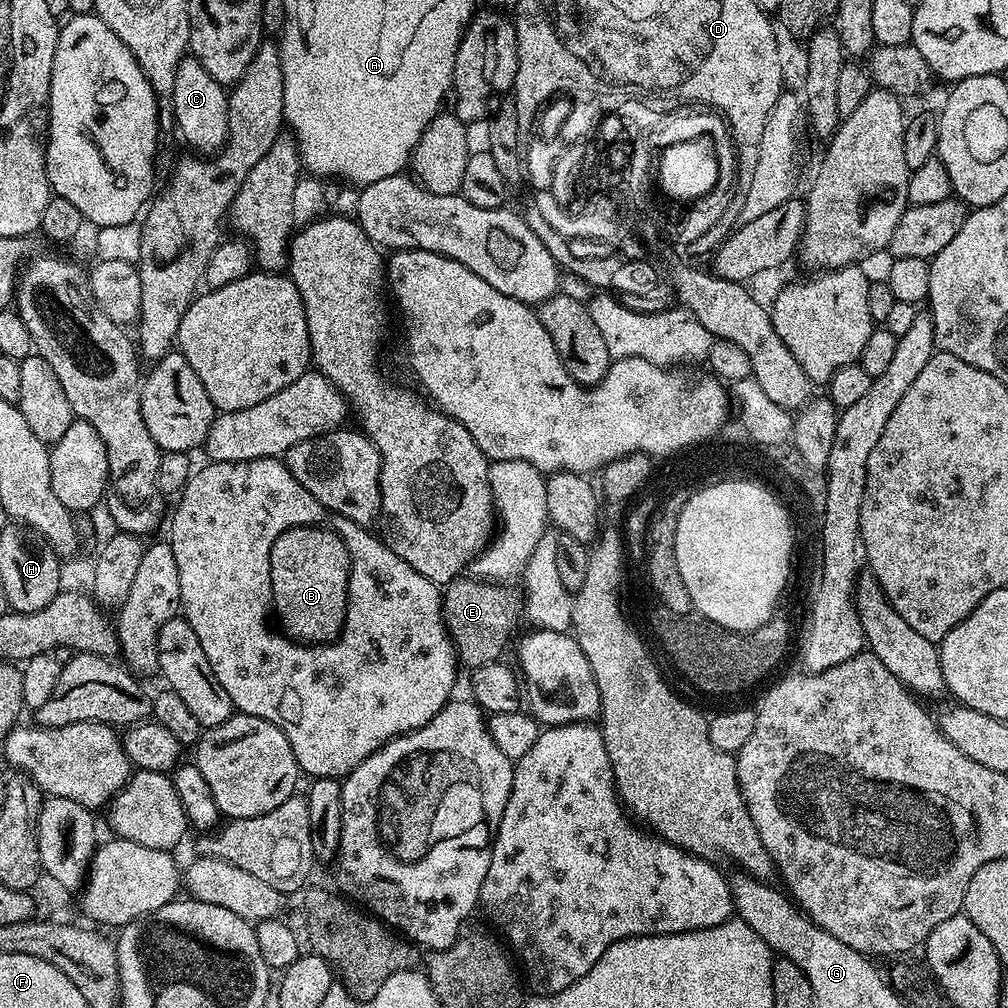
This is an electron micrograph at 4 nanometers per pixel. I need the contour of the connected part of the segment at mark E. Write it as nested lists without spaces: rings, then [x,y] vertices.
[[[464,574],[443,585],[444,624],[456,648],[456,658],[465,669],[486,666],[503,657],[504,647],[525,615],[523,595],[504,582],[473,578]]]

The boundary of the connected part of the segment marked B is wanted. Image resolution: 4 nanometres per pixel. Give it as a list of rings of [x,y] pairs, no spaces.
[[[323,525],[292,527],[271,544],[270,580],[274,616],[295,643],[333,643],[344,628],[349,588],[349,551],[341,536]]]

